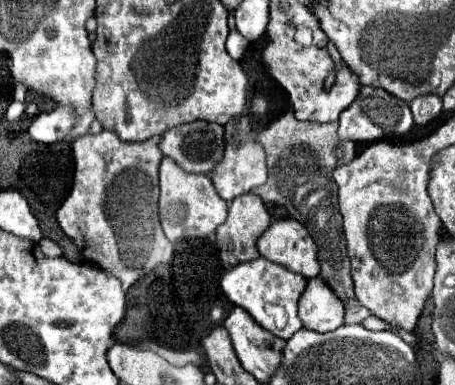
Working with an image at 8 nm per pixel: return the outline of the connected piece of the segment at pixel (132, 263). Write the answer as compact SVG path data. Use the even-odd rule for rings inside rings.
M101 131L99 135L91 135L91 133L89 133L89 135L83 135L83 137L79 137L79 139L75 139L75 141L71 143L73 157L75 157L73 187L71 187L69 197L63 201L63 205L61 205L59 211L57 211L57 221L59 221L61 229L65 231L65 235L71 237L71 239L77 243L77 247L81 249L81 253L85 253L83 257L89 259L89 261L93 261L93 263L97 263L99 267L103 267L103 269L109 271L111 275L119 277L119 281L123 283L123 289L125 289L125 291L127 291L133 283L137 283L143 275L147 275L149 271L153 271L153 269L159 267L159 265L171 263L171 259L173 259L173 243L165 239L163 229L161 229L161 225L159 225L159 215L157 215L157 201L159 201L159 163L161 163L161 159L163 159L163 153L161 153L161 149L159 149L159 141L161 141L161 137L149 139L149 141L141 141L141 143L125 143L125 141L121 141L113 131Z

